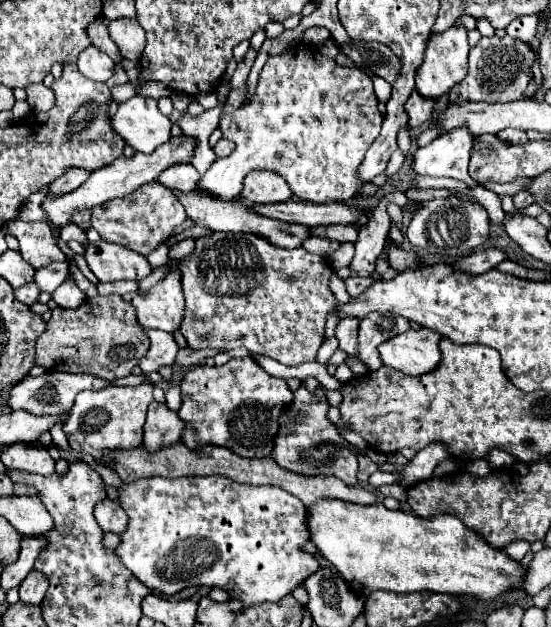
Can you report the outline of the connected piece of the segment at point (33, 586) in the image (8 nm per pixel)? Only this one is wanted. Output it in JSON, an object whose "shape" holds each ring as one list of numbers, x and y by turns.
{"shape":[[32,571,32,573,28,573,28,577,20,583,18,593,20,593,20,599,22,599,24,603,28,603,28,605,40,605,46,589,48,589,46,577,44,577,42,573,38,573,38,571]]}

